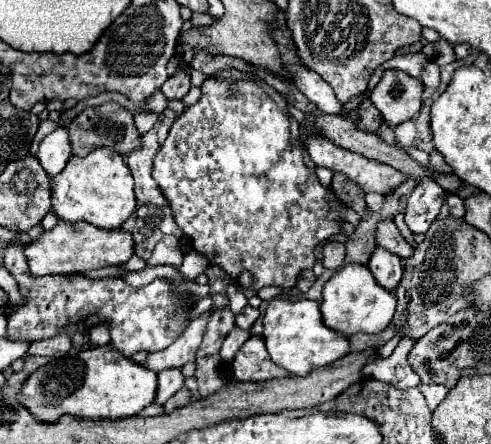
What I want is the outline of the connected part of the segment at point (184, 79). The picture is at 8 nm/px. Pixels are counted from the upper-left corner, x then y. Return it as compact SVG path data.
M178 70L172 78L168 78L164 84L162 84L162 92L168 100L182 100L188 90L190 90L190 76L184 74L182 70Z

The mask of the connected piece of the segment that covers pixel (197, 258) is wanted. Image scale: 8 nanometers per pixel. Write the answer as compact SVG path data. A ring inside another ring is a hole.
M190 252L190 254L186 254L186 258L184 258L184 264L178 268L178 270L184 270L184 276L182 276L182 280L194 280L196 276L200 276L204 270L206 270L206 260L204 260L204 256L202 254L198 254L198 252Z

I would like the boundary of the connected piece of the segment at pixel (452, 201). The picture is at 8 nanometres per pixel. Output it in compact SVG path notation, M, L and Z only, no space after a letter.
M448 194L446 204L448 204L448 208L450 208L450 216L452 216L452 218L462 218L462 216L464 216L464 200L462 200L460 196Z

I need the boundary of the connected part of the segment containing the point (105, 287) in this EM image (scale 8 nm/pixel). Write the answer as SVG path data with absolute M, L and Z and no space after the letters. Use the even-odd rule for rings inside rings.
M8 246L4 266L18 280L20 292L28 298L12 316L8 316L8 338L36 342L52 338L56 334L72 336L76 332L88 332L88 328L108 322L112 346L124 356L132 356L138 350L156 352L172 344L188 326L188 314L194 300L170 292L168 280L154 280L148 286L132 288L120 278L90 280L80 274L74 276L44 276L32 278L24 258L24 246Z

